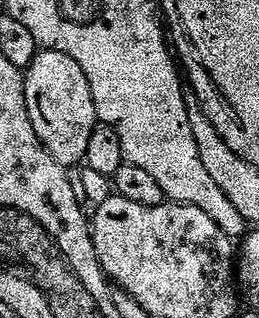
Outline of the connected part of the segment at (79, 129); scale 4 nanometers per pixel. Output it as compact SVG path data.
M47 50L37 51L32 64L24 72L24 89L34 134L38 134L38 138L44 143L45 150L66 169L75 169L75 164L83 165L86 146L90 146L90 134L94 134L98 121L94 94L90 94L90 82L86 82L86 74L82 74L82 66L78 66L78 62L70 58L70 54Z

